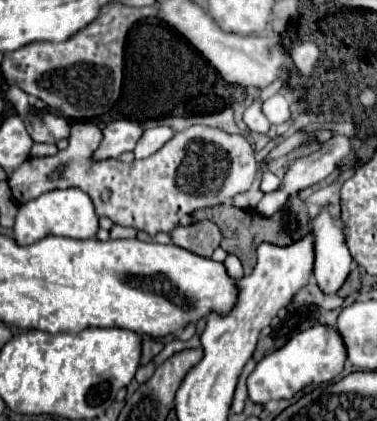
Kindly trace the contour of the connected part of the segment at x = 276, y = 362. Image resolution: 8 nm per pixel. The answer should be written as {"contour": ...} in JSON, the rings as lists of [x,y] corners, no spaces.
{"contour":[[[313,325],[291,337],[281,349],[261,359],[247,379],[249,399],[265,405],[271,399],[293,399],[303,387],[311,383],[329,383],[341,375],[347,361],[347,349],[339,331],[331,325]]]}

